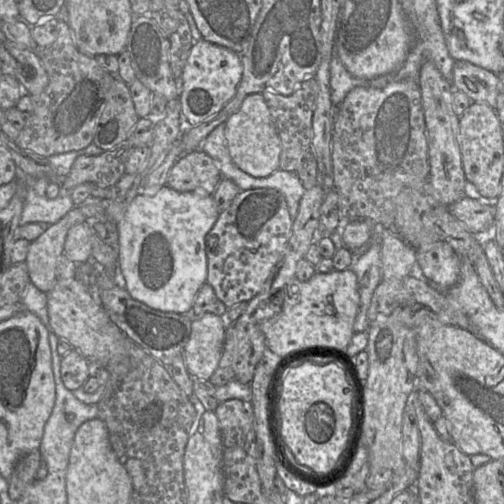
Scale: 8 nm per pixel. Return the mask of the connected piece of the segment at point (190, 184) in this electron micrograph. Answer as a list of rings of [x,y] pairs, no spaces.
[[[201,149],[184,153],[173,165],[167,185],[178,192],[213,195],[222,174],[215,161]]]

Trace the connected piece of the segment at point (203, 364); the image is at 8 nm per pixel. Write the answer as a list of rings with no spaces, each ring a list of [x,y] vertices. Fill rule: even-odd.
[[[212,313],[194,317],[183,350],[184,362],[192,378],[209,380],[222,356],[227,321]]]

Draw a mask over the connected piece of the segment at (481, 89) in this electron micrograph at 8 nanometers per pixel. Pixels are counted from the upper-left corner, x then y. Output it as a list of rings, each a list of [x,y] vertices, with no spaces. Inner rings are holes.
[[[455,61],[452,86],[464,92],[473,102],[497,107],[498,74],[476,66],[468,61]]]

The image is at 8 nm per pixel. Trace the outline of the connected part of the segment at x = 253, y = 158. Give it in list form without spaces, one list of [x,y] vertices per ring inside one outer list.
[[[262,93],[247,95],[225,124],[228,151],[238,168],[253,177],[267,177],[279,168],[281,140]]]

